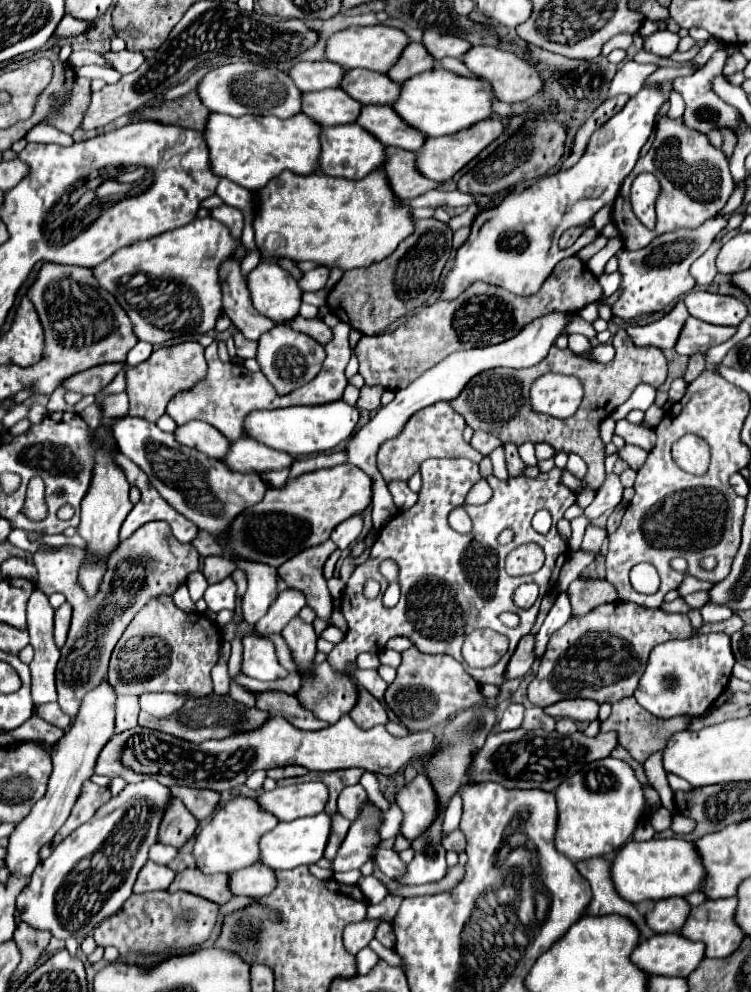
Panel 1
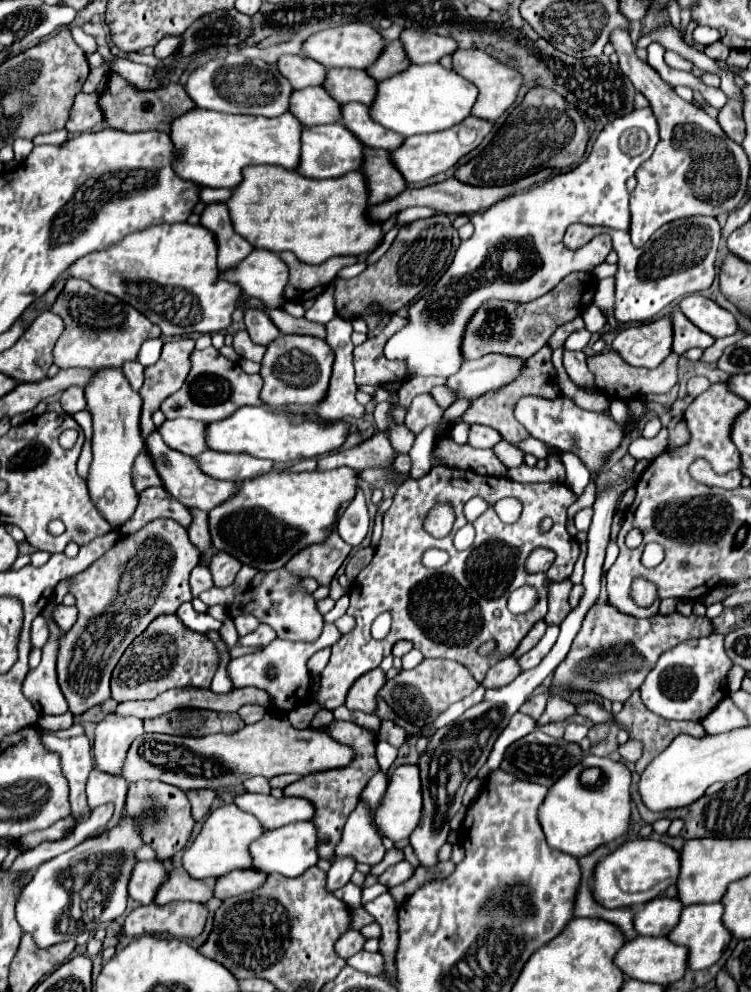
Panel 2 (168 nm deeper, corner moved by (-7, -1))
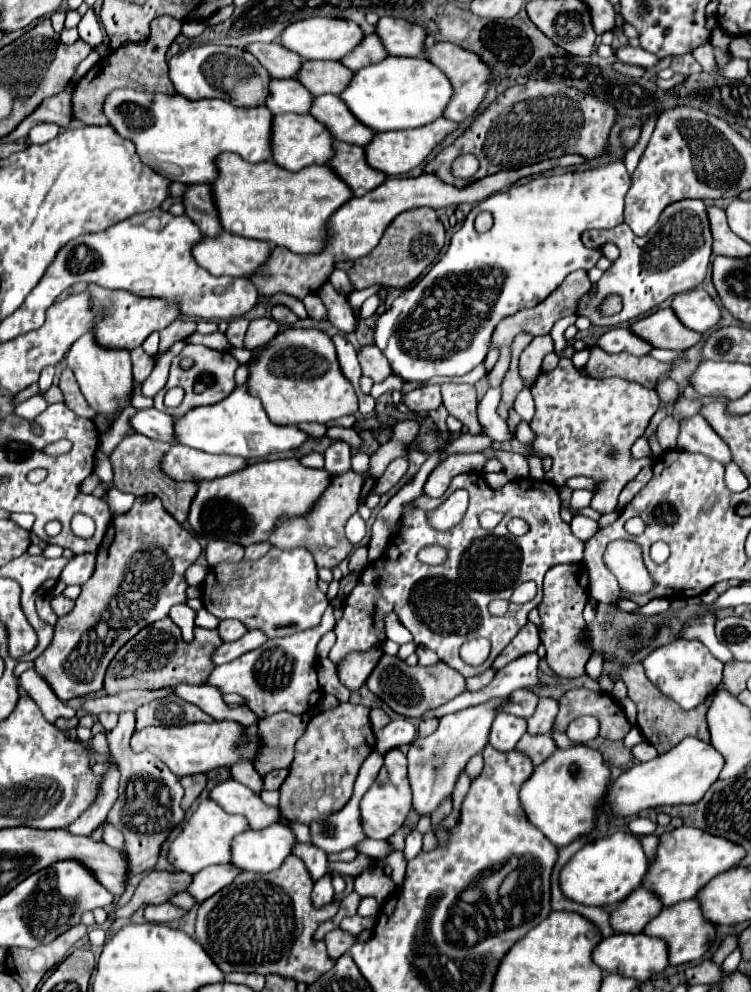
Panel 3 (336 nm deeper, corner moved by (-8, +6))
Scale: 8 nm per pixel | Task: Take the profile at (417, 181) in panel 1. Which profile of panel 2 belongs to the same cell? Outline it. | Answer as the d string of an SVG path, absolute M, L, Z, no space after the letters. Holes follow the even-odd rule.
M363 148L363 168L365 180L369 180L369 204L379 204L395 198L407 188L403 176L389 162L387 150Z

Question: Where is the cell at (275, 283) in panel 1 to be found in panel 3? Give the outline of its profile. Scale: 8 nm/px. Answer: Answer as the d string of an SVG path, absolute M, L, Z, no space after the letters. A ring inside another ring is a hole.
M222 231L214 239L202 237L192 253L196 263L216 277L252 277L270 259L270 245Z

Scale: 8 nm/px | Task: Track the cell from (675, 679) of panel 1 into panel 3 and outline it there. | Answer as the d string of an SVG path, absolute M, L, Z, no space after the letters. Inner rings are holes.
M676 639L668 645L652 649L652 653L642 661L648 679L682 709L694 709L706 701L722 681L724 665L706 649L698 639Z

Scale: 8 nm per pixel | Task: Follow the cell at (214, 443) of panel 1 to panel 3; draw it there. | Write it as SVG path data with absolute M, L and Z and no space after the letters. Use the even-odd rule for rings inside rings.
M140 409L134 417L132 417L132 427L156 441L166 441L166 443L174 443L174 423L176 419L172 415L166 415L158 409Z

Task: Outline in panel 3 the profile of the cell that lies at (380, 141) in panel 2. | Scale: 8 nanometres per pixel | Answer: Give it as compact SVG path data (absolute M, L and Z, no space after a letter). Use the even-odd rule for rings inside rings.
M322 95L314 99L314 105L310 109L310 115L318 117L318 121L330 125L330 131L334 131L334 139L362 145L366 147L374 139L374 131L352 115L352 111L342 105L342 99L338 95Z

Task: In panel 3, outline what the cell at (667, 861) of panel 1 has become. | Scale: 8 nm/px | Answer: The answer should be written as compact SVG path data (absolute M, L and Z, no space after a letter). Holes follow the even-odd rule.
M616 831L604 839L598 839L582 847L562 869L560 887L568 899L574 899L582 905L606 907L626 899L632 891L636 891L642 885L646 871L648 857L642 849L640 839L632 833Z

